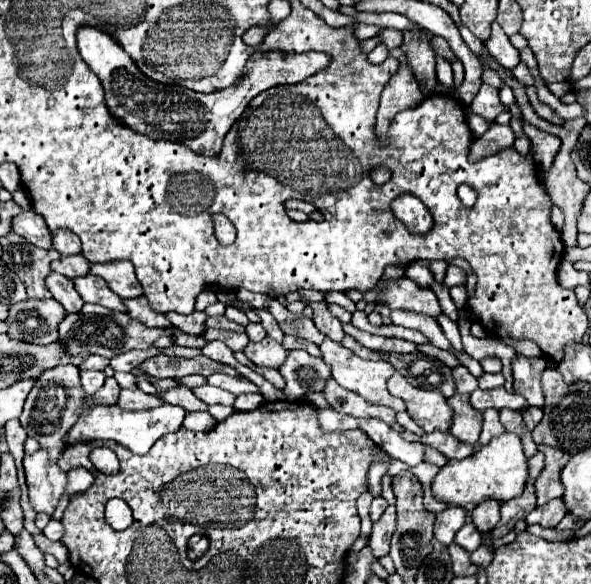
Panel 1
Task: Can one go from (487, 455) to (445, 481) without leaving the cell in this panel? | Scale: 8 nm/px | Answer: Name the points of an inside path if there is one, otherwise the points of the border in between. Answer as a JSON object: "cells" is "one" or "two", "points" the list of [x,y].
{"cells":"one","points":[[468,467]]}

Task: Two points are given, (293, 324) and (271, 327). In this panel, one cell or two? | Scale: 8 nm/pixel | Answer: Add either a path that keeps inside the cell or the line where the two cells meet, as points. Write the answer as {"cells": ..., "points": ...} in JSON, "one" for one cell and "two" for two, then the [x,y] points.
{"cells":"two","points":[[254,309],[269,311],[284,334]]}

